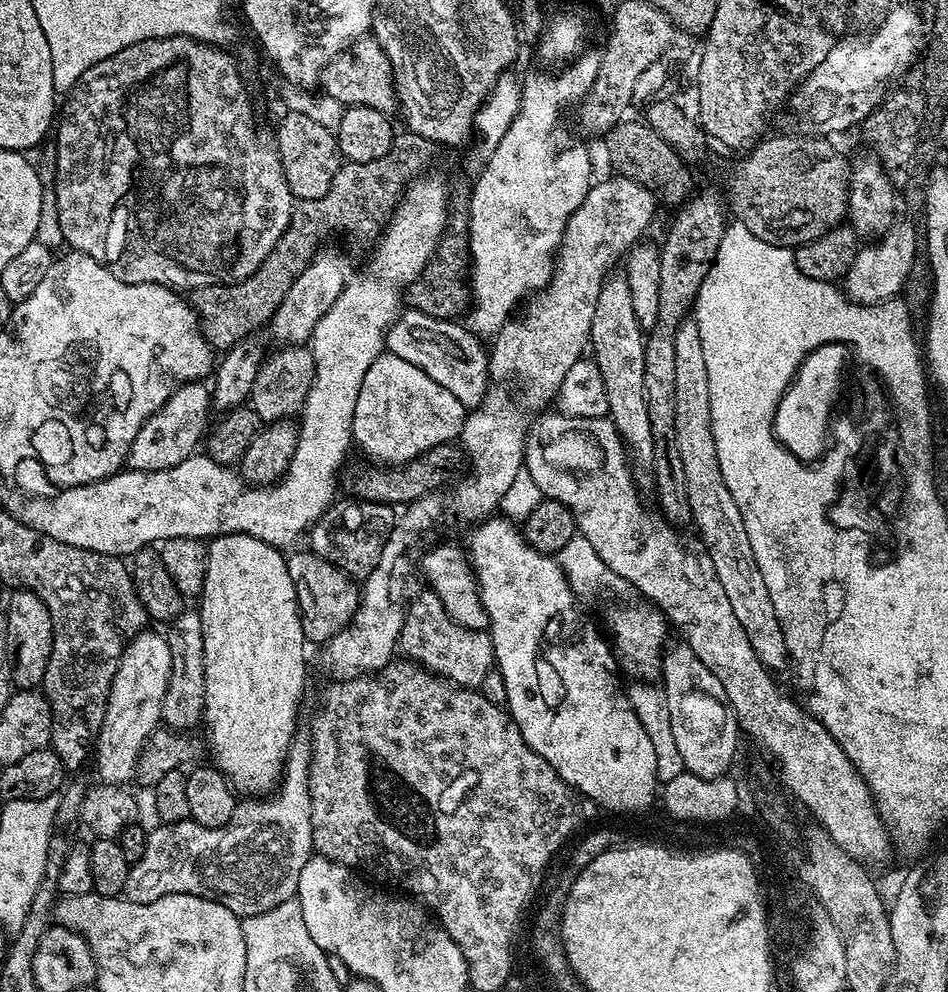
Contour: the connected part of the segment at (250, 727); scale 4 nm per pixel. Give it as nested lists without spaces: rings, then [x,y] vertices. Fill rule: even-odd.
[[[229,531],[224,536],[217,536],[207,545],[208,561],[206,562],[206,578],[204,588],[198,597],[198,611],[202,618],[202,638],[204,639],[204,657],[206,658],[206,698],[204,699],[203,727],[208,727],[208,744],[212,747],[211,763],[217,768],[237,793],[248,798],[260,798],[271,793],[280,782],[284,770],[284,761],[288,759],[288,748],[292,745],[296,732],[296,711],[300,708],[300,699],[304,696],[304,648],[306,641],[300,607],[296,605],[294,582],[290,578],[290,570],[285,553],[279,548],[272,548],[258,538],[248,536],[244,532]]]

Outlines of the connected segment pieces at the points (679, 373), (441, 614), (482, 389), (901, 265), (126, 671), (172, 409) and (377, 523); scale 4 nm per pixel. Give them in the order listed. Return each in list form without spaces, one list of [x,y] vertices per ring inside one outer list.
[[[692,318],[680,323],[674,338],[674,438],[678,438],[678,454],[682,454],[692,520],[712,559],[710,570],[718,582],[722,582],[722,590],[726,590],[730,607],[738,622],[742,622],[746,638],[750,638],[750,646],[754,646],[758,658],[769,670],[779,674],[783,668],[789,667],[790,661],[782,626],[776,617],[778,604],[770,598],[770,590],[766,590],[762,570],[758,570],[758,562],[754,562],[754,550],[750,550],[746,522],[742,522],[734,494],[726,490],[722,466],[718,466],[718,450],[714,446],[714,430],[710,422],[710,378],[706,378],[702,340],[698,338],[698,326]]]
[[[421,590],[404,611],[404,625],[400,631],[399,651],[437,676],[442,676],[461,688],[479,689],[484,679],[493,671],[492,637],[487,631],[475,632],[464,628],[446,614],[439,598],[431,590]]]
[[[411,306],[407,307],[401,311],[395,322],[386,329],[386,348],[391,355],[406,358],[406,362],[418,366],[418,370],[430,374],[430,378],[434,378],[434,382],[438,382],[438,386],[450,390],[450,394],[454,394],[454,398],[458,398],[458,402],[462,402],[465,409],[471,410],[480,407],[484,397],[490,391],[490,385],[488,385],[488,352],[480,345],[483,344],[481,337],[463,323],[460,323],[461,325],[456,323],[460,322],[455,319],[434,318],[422,310]]]
[[[905,218],[892,225],[885,236],[879,237],[875,242],[869,243],[868,248],[861,247],[856,253],[856,261],[850,266],[850,270],[844,275],[842,281],[842,291],[848,299],[853,300],[855,304],[882,304],[886,300],[899,297],[900,291],[905,291],[909,283],[912,268],[918,259],[916,253],[916,236],[918,240],[918,228],[911,219]]]
[[[142,630],[126,646],[122,658],[118,662],[118,670],[114,674],[114,682],[110,688],[106,702],[106,714],[102,718],[102,726],[96,735],[94,760],[100,771],[99,779],[105,784],[124,786],[136,774],[138,758],[142,754],[142,746],[150,738],[150,734],[161,727],[162,698],[166,698],[166,686],[170,682],[170,646],[167,635]]]
[[[189,382],[173,390],[170,398],[138,430],[134,442],[126,450],[126,464],[134,472],[153,472],[178,466],[201,447],[209,425],[209,385],[204,382]]]
[[[337,499],[312,525],[310,548],[348,576],[363,578],[378,566],[378,558],[382,558],[382,546],[386,546],[386,538],[392,533],[393,509],[386,504],[373,504],[371,500],[347,499]]]

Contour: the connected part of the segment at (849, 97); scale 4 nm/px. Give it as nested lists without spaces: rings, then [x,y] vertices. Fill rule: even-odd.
[[[899,4],[884,13],[884,19],[869,31],[873,31],[869,36],[849,35],[837,40],[830,54],[797,83],[790,96],[790,105],[797,118],[808,127],[805,129],[828,138],[833,135],[831,132],[844,132],[855,124],[856,127],[863,125],[881,99],[884,83],[906,71],[912,59],[917,59],[922,48],[920,16],[910,5]]]

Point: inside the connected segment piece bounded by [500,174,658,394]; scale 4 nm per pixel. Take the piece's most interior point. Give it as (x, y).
(615, 212)

